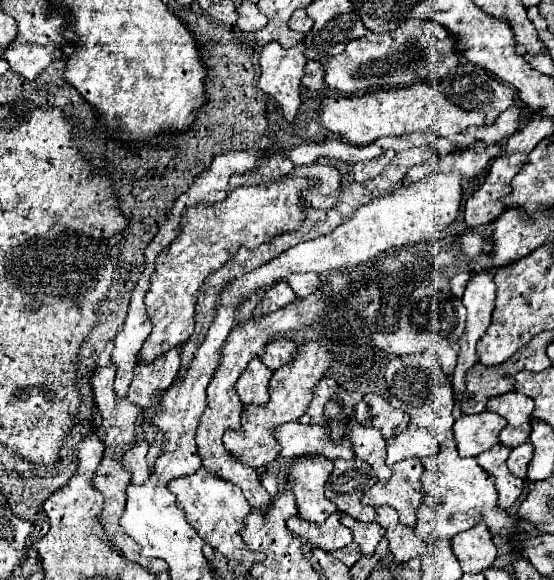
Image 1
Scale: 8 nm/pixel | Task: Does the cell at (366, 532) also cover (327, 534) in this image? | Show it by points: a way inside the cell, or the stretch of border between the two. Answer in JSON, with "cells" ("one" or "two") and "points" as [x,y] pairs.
{"cells":"two","points":[[341,513],[340,523],[342,523],[344,527],[347,527],[348,529],[350,529],[350,531],[352,531],[352,537],[354,538],[354,542]]}

